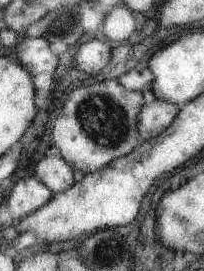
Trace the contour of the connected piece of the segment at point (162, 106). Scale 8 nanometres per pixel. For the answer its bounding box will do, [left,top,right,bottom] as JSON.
[136,100,178,141]

